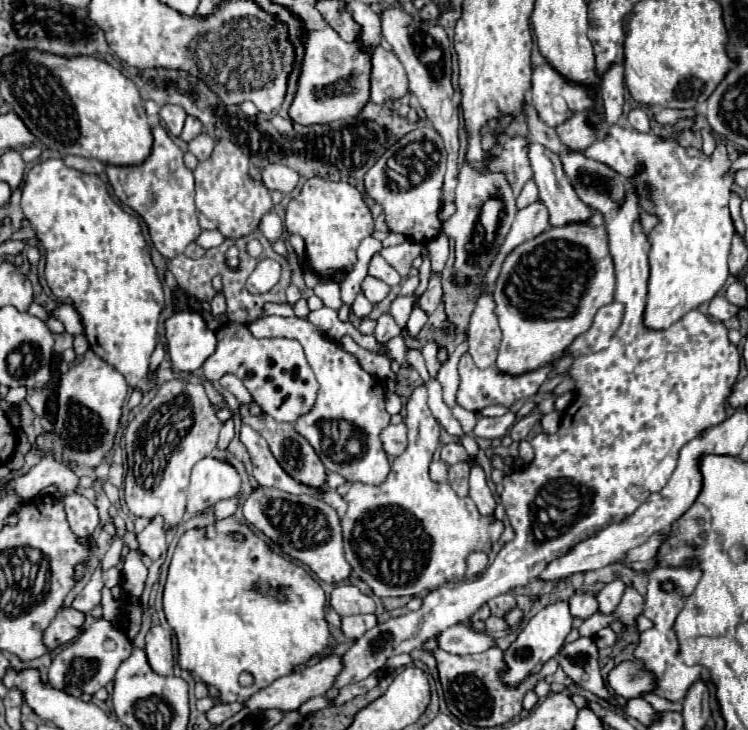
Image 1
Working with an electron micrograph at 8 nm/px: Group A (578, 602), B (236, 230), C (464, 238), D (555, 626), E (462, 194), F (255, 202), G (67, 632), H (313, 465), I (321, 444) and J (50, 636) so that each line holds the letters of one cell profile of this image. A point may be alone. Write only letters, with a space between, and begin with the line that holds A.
A
B F
C E
D
G J
H
I

